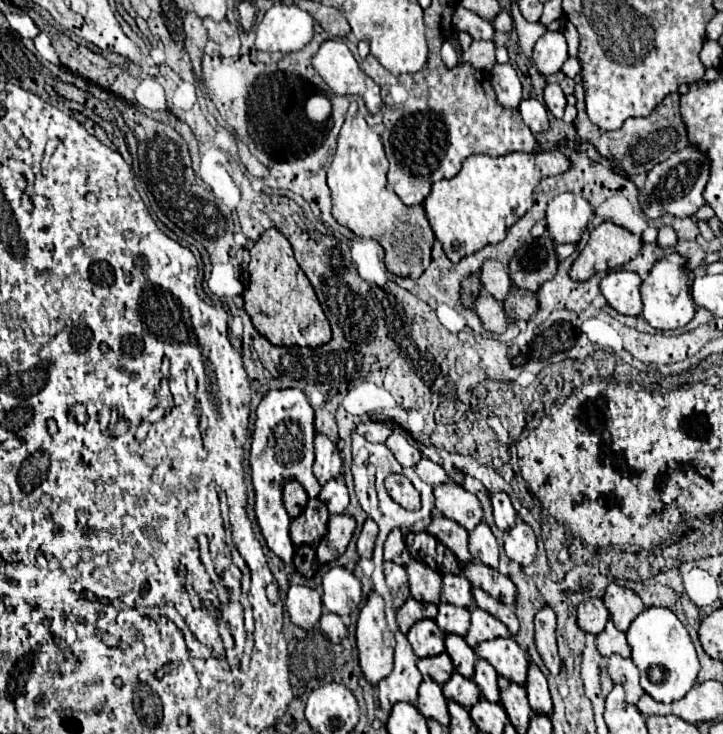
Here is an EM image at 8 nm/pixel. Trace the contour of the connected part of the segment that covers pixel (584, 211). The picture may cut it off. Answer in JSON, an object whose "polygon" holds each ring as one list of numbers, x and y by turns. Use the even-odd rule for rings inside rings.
{"polygon":[[572,192,558,194,546,210,546,228,554,242,576,244,594,216,592,204]]}

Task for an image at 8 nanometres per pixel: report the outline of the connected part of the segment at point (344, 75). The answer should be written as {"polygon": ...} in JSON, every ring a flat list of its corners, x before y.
{"polygon":[[326,40,314,56,312,66,334,94,362,96,370,114,380,110,382,98,378,84,358,68,358,62,344,40]]}

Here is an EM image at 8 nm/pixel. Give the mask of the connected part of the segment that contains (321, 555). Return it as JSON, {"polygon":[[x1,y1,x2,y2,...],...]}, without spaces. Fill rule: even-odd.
{"polygon":[[346,514,330,516,328,534,320,540,320,544,316,548,318,560,322,564,330,564,330,562,338,560,346,552,354,530,356,530,356,520,352,516,346,516]]}

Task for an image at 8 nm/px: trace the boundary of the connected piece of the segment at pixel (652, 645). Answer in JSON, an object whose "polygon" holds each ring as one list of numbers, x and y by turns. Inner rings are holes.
{"polygon":[[646,608,626,632,628,644,632,648,632,660,640,670,642,688,658,702,674,702,686,696,686,692,696,684,700,672,700,662,694,644,688,636,684,624,668,608]]}

